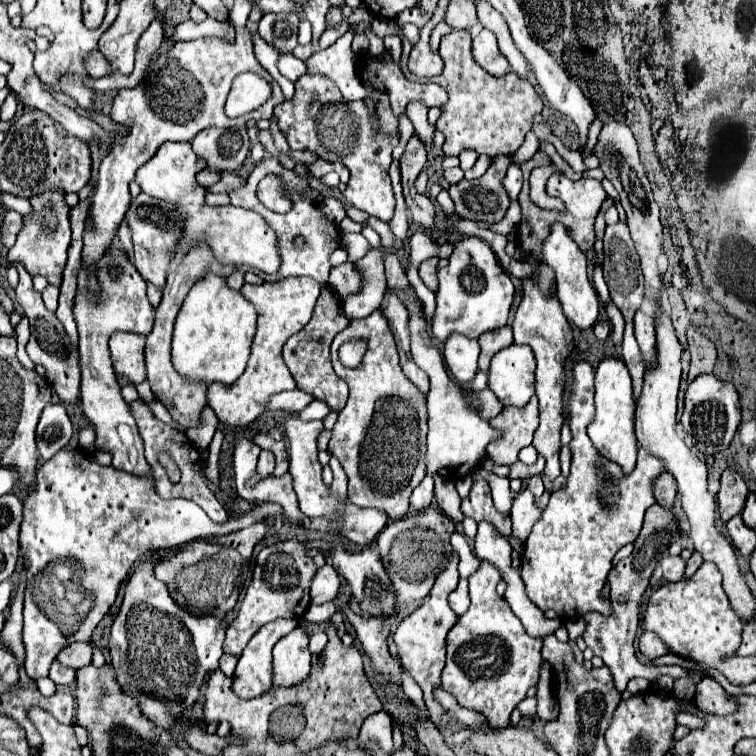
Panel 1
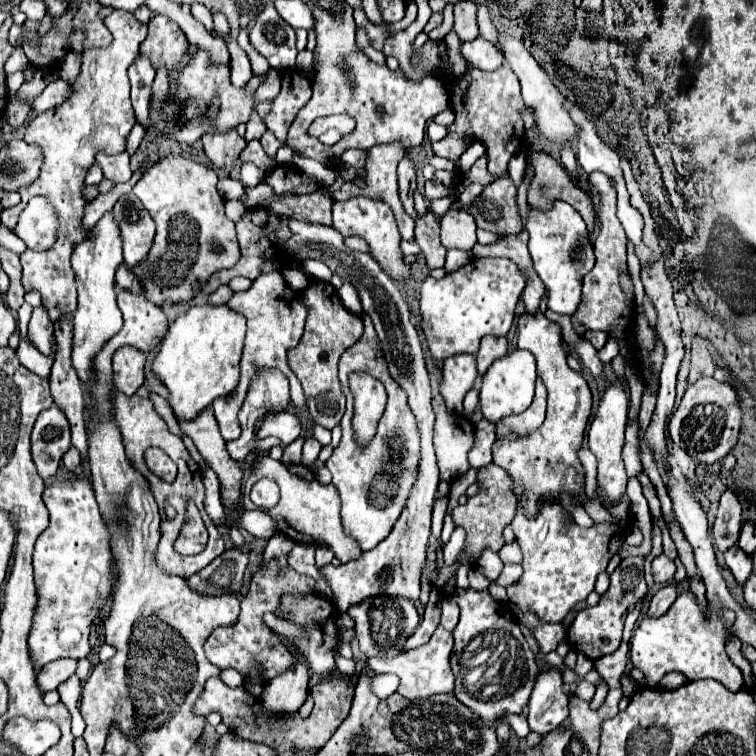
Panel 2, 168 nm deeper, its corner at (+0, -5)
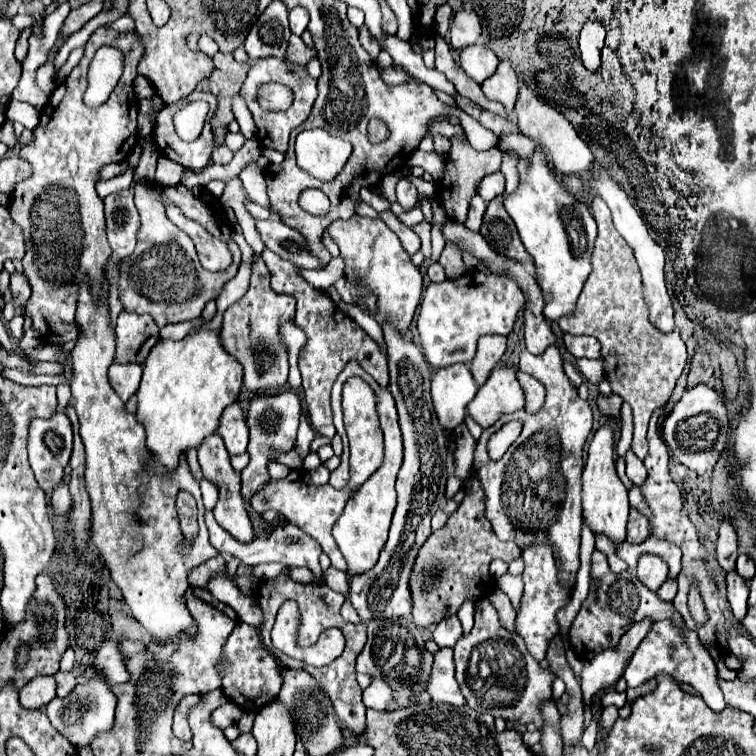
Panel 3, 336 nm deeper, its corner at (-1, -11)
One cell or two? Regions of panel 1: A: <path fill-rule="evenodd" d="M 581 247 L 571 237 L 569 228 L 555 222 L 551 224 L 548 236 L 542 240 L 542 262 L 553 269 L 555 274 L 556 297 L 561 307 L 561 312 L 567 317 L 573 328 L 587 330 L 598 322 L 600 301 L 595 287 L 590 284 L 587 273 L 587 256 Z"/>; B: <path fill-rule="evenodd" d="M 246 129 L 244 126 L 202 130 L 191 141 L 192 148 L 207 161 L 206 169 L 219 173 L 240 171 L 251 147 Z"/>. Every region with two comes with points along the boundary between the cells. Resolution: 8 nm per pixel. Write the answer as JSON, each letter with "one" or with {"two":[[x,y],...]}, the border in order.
{"A":"one","B":"one"}

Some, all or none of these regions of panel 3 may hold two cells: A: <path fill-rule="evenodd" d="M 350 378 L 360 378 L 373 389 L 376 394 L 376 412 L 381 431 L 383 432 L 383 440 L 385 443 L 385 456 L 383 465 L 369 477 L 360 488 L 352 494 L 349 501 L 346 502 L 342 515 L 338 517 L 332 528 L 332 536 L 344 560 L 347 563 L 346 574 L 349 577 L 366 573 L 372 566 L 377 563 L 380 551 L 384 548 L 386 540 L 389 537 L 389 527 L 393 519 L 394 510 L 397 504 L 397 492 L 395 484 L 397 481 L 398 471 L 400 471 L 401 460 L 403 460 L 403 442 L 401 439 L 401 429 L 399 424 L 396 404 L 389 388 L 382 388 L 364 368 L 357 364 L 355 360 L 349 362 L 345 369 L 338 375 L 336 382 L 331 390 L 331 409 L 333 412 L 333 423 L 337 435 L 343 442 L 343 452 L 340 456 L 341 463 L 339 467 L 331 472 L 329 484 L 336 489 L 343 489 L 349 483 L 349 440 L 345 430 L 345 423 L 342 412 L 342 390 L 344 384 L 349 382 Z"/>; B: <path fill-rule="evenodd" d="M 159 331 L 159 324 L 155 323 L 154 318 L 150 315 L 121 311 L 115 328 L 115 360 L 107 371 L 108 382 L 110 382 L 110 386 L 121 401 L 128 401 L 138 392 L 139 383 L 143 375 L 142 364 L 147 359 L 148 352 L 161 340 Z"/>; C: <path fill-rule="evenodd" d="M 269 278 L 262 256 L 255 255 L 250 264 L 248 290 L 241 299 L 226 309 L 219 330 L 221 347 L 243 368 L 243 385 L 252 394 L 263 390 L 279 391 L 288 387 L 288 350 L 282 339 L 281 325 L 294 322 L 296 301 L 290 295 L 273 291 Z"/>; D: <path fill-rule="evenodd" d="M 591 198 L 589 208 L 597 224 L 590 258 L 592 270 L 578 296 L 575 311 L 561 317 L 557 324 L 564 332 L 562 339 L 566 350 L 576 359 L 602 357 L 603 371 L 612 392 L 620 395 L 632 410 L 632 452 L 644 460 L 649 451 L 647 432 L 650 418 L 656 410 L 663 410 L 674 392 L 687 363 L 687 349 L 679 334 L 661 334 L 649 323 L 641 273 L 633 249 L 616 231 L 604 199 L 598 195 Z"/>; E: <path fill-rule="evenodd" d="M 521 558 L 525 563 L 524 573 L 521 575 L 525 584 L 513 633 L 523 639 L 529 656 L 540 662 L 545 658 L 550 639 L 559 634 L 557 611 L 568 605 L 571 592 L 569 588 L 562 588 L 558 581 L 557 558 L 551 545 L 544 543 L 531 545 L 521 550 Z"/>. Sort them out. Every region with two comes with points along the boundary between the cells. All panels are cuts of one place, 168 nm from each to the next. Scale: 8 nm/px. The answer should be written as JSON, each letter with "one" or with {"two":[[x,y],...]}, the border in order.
{"A":"one","B":{"two":[[114,361],[120,363],[137,362],[141,364]]},"C":"one","D":{"two":[[564,333],[570,332],[577,335],[593,336],[599,343],[601,356]]},"E":"one"}

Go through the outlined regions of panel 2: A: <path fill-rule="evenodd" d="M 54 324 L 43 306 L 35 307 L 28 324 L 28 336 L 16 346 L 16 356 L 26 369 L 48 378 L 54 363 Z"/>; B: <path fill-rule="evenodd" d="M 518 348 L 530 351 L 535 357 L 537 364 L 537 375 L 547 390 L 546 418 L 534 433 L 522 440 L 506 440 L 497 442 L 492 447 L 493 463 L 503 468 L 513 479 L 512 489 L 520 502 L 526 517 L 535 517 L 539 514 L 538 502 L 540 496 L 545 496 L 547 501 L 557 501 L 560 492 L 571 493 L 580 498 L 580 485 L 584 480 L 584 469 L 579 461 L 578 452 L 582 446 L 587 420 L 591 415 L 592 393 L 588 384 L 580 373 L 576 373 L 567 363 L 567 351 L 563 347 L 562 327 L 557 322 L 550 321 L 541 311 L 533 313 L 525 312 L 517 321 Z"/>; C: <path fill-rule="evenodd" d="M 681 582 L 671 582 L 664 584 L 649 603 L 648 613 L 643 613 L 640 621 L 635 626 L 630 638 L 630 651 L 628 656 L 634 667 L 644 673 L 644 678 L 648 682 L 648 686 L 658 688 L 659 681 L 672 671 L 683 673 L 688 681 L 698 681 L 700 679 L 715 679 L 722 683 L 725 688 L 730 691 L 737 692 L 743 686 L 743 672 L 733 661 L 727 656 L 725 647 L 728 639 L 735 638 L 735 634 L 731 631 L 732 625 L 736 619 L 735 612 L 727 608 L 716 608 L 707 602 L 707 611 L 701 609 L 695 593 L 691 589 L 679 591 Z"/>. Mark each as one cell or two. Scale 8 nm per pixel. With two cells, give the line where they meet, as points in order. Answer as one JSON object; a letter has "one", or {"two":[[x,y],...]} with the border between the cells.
{"A":{"two":[[27,337],[43,355],[53,358]]},"B":"one","C":{"two":[[680,592],[666,610],[659,615],[647,613]]}}

